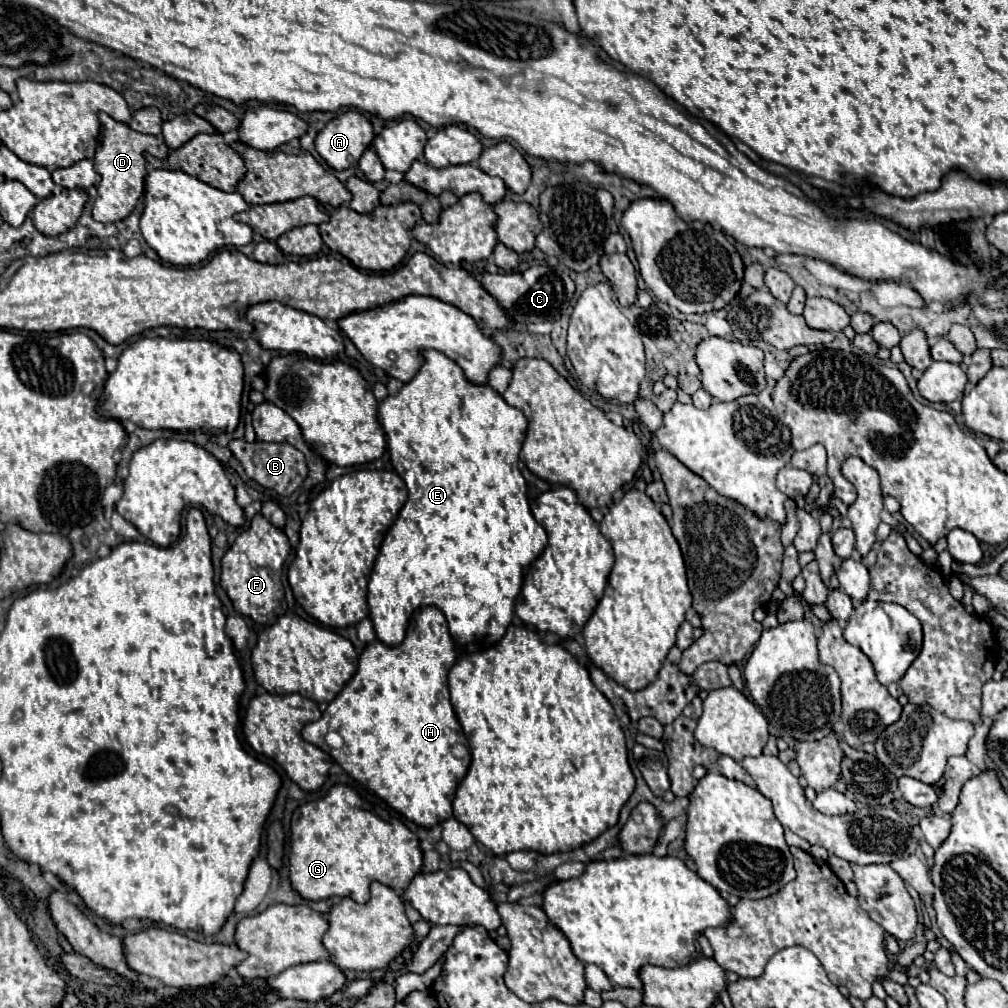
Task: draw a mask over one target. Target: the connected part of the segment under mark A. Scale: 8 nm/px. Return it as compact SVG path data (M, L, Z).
M346 110L332 118L316 136L314 146L322 160L334 170L346 170L374 140L372 124L356 110Z

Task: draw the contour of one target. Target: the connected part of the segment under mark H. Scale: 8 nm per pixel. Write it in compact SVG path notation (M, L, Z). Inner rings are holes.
M434 606L420 608L414 612L406 638L400 646L390 648L380 640L374 640L364 648L352 680L328 704L322 718L306 724L302 730L302 738L328 752L350 778L422 828L432 828L438 822L452 818L454 792L470 766L468 740L458 724L448 694L448 670L452 668L454 660L456 646L446 628L446 618ZM328 732L338 732L342 736L344 746L340 750L334 750L326 744L324 738Z

